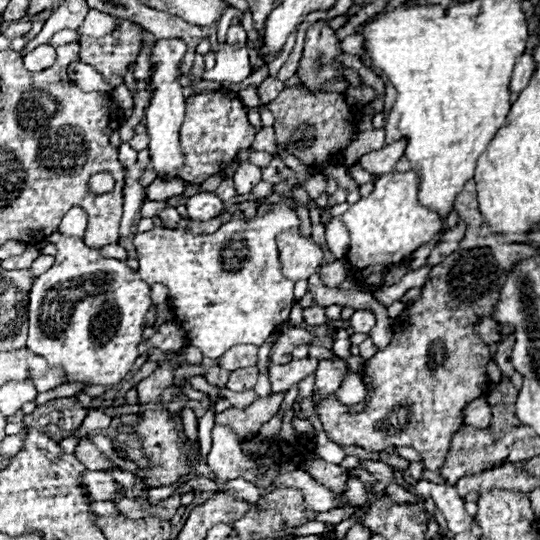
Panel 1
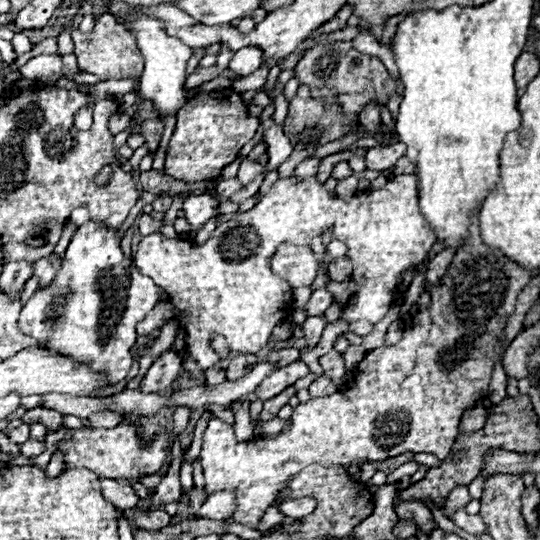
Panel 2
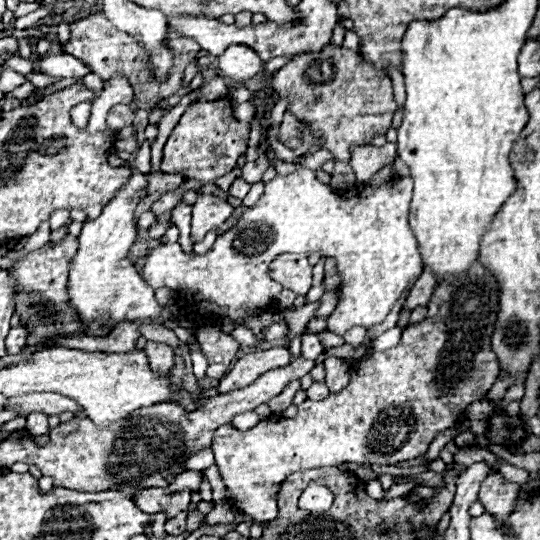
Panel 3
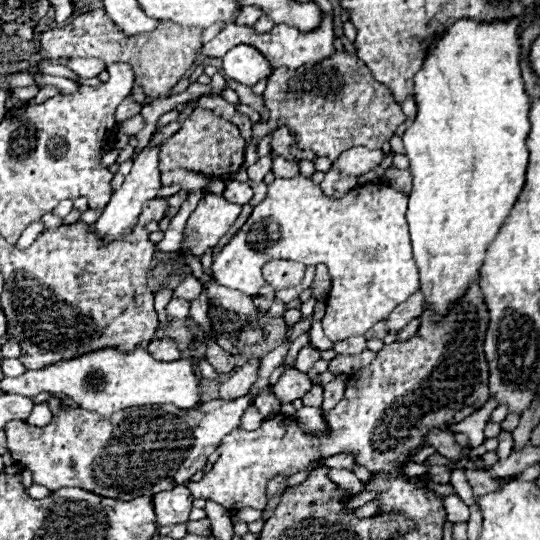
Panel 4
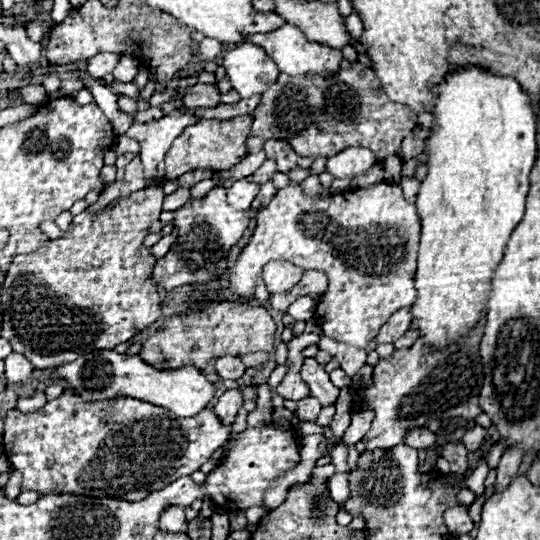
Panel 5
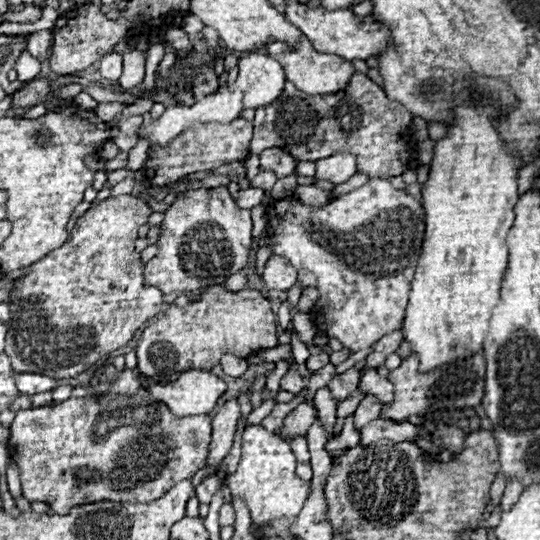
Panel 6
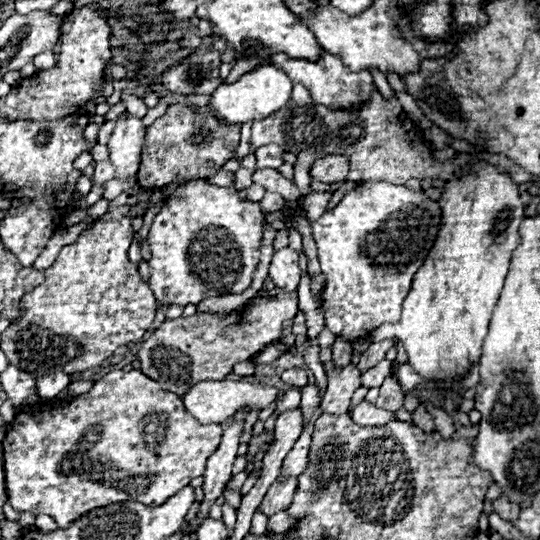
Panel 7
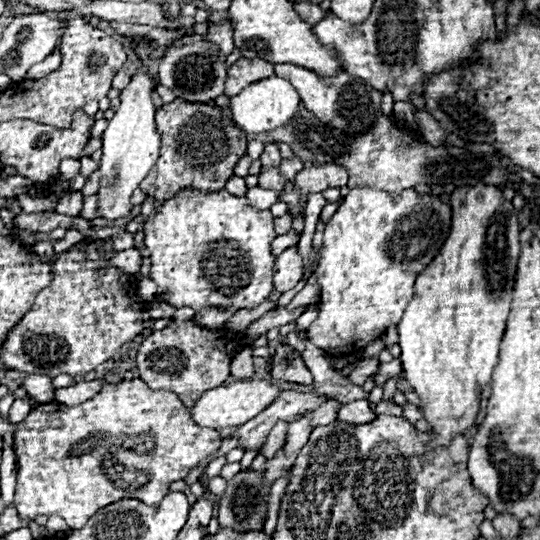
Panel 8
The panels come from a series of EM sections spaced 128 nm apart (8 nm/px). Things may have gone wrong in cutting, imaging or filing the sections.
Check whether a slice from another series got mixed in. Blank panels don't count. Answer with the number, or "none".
none

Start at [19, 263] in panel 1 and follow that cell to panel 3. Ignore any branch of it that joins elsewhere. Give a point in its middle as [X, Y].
[4, 286]

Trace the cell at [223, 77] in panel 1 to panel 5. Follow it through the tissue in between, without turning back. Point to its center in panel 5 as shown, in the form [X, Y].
[251, 73]

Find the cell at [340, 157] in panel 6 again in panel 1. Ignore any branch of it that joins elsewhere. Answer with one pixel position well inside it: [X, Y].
[381, 163]

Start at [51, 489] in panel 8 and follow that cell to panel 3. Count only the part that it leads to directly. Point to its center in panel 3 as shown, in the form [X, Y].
[149, 449]

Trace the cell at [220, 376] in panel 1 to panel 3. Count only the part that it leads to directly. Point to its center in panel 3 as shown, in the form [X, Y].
[220, 350]

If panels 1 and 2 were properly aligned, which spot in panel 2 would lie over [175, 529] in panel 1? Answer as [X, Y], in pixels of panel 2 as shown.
[166, 532]

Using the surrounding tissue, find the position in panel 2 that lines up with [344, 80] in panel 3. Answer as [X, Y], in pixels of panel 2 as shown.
[350, 78]

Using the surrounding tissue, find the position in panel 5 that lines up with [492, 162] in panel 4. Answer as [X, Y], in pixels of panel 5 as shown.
[496, 165]

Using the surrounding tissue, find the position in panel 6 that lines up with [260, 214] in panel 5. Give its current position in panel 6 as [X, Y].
[258, 216]

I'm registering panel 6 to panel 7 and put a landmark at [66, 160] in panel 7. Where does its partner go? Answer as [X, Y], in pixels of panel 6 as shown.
[69, 157]

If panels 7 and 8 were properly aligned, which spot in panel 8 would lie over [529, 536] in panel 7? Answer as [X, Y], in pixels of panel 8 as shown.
[529, 539]

